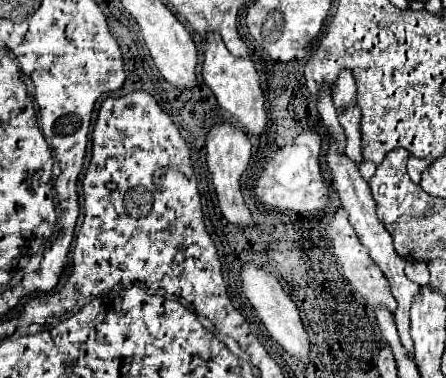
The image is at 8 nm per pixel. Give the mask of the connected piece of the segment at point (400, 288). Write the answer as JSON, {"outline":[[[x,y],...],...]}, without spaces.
{"outline":[[[331,139],[331,147],[329,147],[329,151],[327,151],[327,165],[331,167],[333,185],[335,185],[335,189],[337,189],[337,195],[339,195],[339,199],[341,199],[343,207],[345,207],[347,213],[349,213],[351,225],[355,227],[355,231],[357,231],[361,243],[369,249],[373,261],[381,267],[381,271],[385,273],[387,281],[391,283],[391,291],[393,291],[393,295],[395,295],[395,299],[397,299],[397,303],[399,303],[397,311],[393,313],[393,315],[395,315],[395,325],[397,325],[397,331],[399,331],[399,339],[401,339],[403,347],[407,349],[409,359],[415,359],[415,355],[413,355],[413,339],[411,339],[411,335],[409,335],[409,307],[411,307],[413,295],[417,293],[417,287],[419,287],[419,285],[417,285],[417,283],[411,283],[411,281],[405,277],[403,267],[405,267],[407,261],[401,259],[401,257],[395,253],[393,243],[391,243],[391,235],[389,235],[389,231],[385,229],[385,225],[383,225],[383,223],[379,221],[379,217],[377,217],[375,201],[373,201],[373,197],[371,197],[371,191],[369,191],[367,181],[361,177],[357,165],[355,165],[353,161],[349,161],[349,159],[345,159],[345,157],[341,157],[341,155],[337,153],[333,139]]]}

